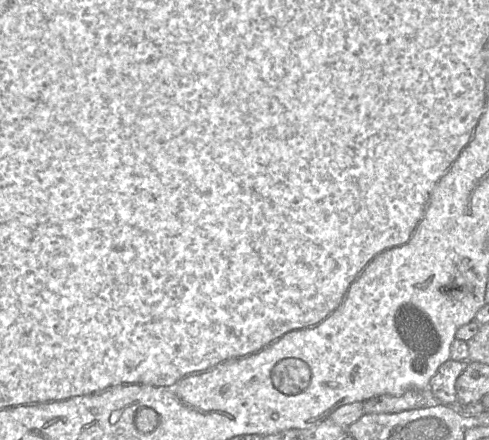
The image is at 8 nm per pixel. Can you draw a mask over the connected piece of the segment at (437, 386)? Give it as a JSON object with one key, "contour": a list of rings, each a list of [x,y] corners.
{"contour":[[[447,360],[431,378],[429,388],[443,405],[457,405],[455,383],[459,375],[466,369],[468,361]]]}

